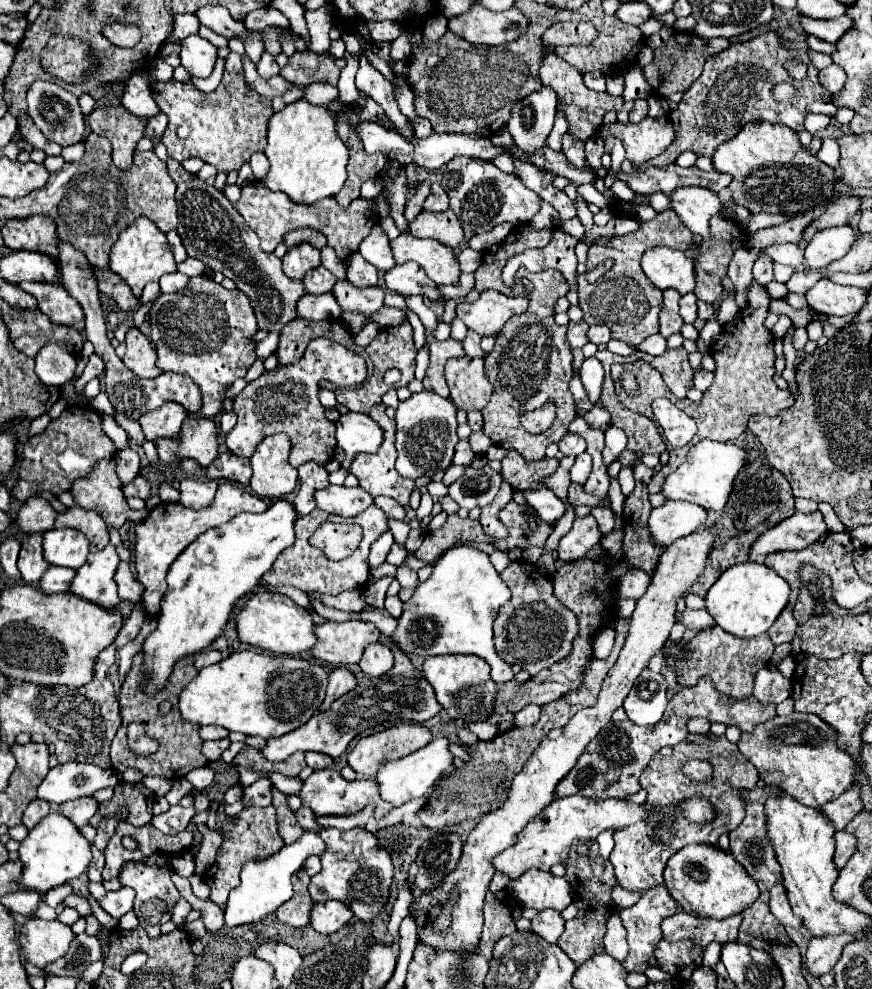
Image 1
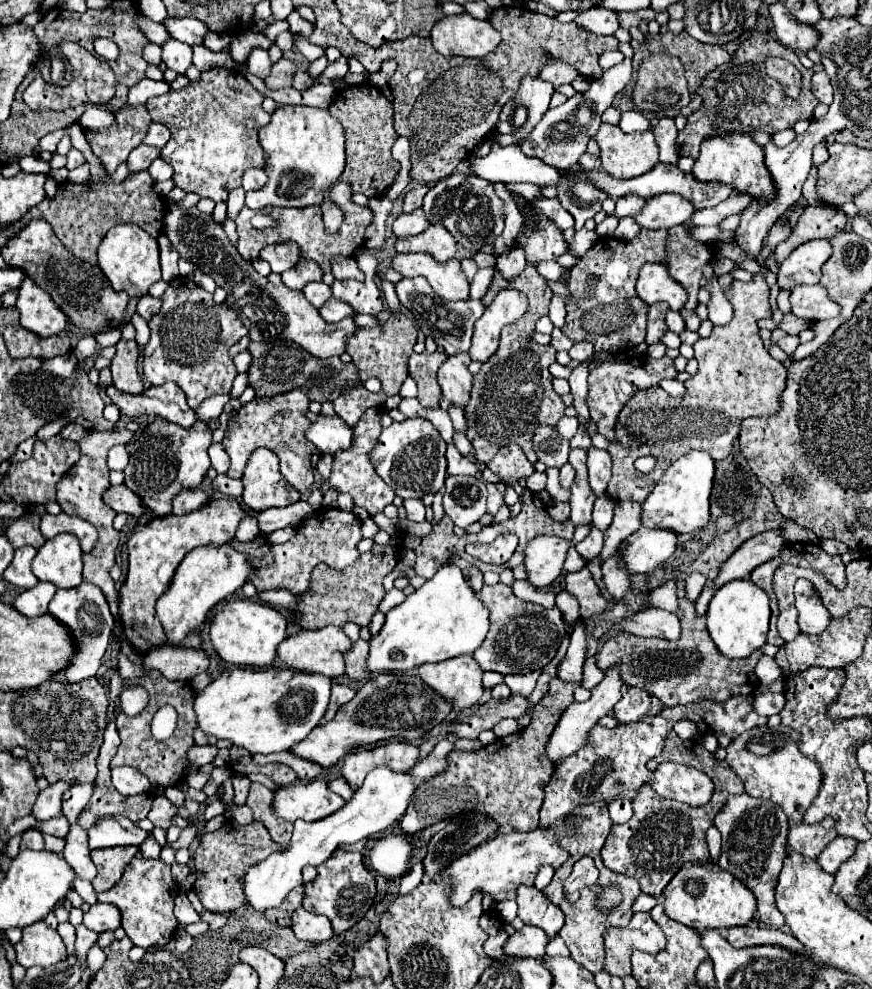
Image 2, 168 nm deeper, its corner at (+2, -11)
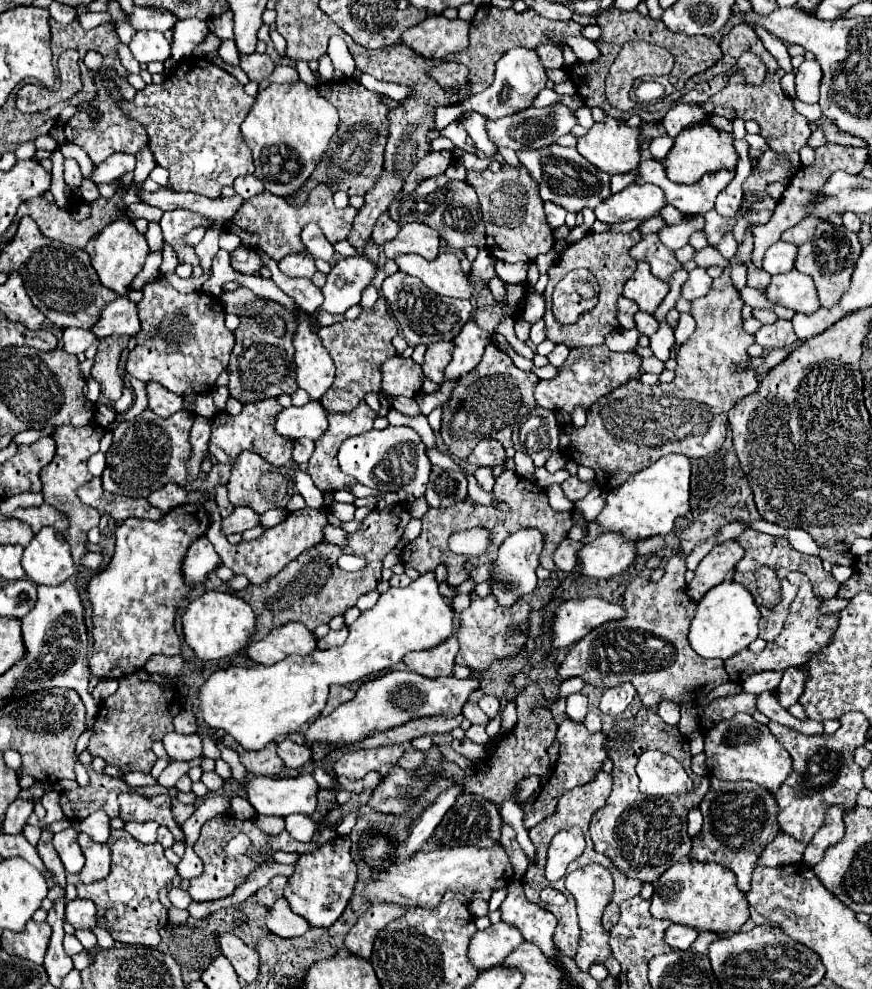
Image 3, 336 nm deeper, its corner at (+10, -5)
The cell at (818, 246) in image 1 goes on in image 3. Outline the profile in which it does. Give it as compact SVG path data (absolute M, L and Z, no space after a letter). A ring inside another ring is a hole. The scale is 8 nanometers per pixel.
M777 241L771 245L763 257L763 269L771 275L777 273L787 273L795 269L795 259L797 259L797 245L787 243L787 241Z

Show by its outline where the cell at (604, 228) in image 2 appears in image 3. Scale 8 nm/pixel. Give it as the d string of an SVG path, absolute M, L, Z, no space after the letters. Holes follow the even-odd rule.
M631 183L617 195L611 195L607 201L597 205L595 215L603 223L621 223L629 219L647 221L655 217L667 205L665 193L653 183Z

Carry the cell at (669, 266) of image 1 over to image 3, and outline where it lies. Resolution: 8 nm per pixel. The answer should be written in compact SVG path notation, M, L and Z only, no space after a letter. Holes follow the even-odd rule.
M639 261L633 277L627 281L623 295L627 299L633 299L641 311L645 313L655 313L659 303L665 299L669 293L669 285L661 279L657 279L651 273L651 267L647 261Z

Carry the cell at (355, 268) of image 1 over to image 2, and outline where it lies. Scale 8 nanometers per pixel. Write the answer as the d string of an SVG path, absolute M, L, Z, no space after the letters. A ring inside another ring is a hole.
M339 255L339 257L333 261L331 271L333 271L335 279L357 279L357 281L365 279L363 271L359 269L359 265L357 265L357 261L355 261L353 257L345 259L345 257L341 257L341 255Z

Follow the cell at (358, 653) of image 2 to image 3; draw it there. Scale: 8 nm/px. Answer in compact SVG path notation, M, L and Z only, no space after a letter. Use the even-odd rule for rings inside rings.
M347 627L339 629L339 631L329 631L327 637L319 639L317 643L317 649L333 649L333 647L341 647L347 639Z

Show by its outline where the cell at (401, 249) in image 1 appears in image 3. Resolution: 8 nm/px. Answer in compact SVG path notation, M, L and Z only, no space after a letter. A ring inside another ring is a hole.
M451 251L441 253L437 259L427 261L421 255L399 255L395 257L395 263L399 265L399 271L419 277L431 291L439 295L459 297L459 299L471 299L473 287L467 281L465 273L461 271L459 257Z

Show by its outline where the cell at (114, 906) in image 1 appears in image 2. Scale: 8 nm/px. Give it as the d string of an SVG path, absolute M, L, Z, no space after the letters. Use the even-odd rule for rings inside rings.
M95 903L83 915L83 925L95 933L115 931L121 925L121 913L113 905Z

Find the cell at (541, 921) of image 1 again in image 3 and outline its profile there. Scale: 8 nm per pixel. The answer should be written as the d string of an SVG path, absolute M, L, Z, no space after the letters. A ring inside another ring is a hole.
M497 923L485 931L477 931L469 945L469 959L477 965L477 969L489 969L501 965L507 955L517 949L525 939L521 939L521 931L515 925Z

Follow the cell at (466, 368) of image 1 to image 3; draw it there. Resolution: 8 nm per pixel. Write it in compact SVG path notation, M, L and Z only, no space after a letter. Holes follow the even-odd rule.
M439 341L439 343L429 345L425 353L425 363L423 363L425 377L441 385L445 379L445 367L449 365L451 357L453 357L453 343Z

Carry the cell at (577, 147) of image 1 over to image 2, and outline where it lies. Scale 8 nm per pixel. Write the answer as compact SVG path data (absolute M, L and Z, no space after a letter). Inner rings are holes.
M625 59L623 63L619 63L619 65L611 67L609 71L605 71L601 75L601 79L595 79L591 83L589 91L567 99L563 105L559 105L555 109L549 109L543 115L543 119L537 123L537 127L525 139L517 139L511 134L496 133L493 138L487 139L487 142L489 145L493 143L501 146L521 145L521 151L525 151L525 155L537 157L543 163L549 163L551 167L567 169L567 167L575 165L579 161L579 157L585 153L587 141L597 133L597 129L601 125L603 111L611 105L615 95L629 85L629 81L631 81L631 59Z

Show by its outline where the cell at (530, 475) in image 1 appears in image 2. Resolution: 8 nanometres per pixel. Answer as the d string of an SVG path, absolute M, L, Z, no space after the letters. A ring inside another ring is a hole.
M509 443L505 447L501 447L497 451L497 455L487 463L487 467L497 473L503 483L511 485L519 479L527 479L529 475L535 473L533 463L527 461L527 457L523 455L521 447L517 447L517 443Z

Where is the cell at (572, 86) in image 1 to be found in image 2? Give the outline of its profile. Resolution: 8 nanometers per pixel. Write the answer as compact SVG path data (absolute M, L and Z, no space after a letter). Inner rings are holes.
M549 59L547 65L545 65L545 69L541 69L541 73L539 73L541 79L553 83L555 87L573 81L577 75L579 75L579 73L577 73L573 67L569 67L567 63L561 63L561 61L557 61L557 59Z

